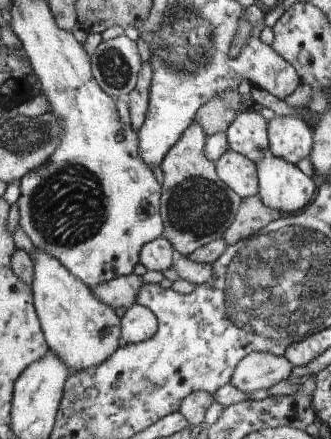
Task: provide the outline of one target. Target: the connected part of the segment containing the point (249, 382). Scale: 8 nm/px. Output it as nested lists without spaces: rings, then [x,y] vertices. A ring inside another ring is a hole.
[[[271,352],[248,354],[235,369],[230,383],[247,395],[287,380],[293,370],[292,362],[285,356],[275,356]]]

